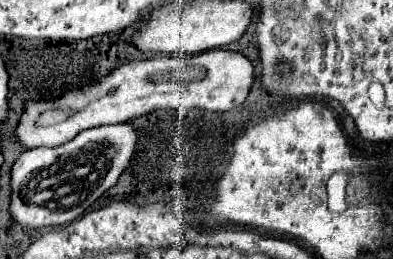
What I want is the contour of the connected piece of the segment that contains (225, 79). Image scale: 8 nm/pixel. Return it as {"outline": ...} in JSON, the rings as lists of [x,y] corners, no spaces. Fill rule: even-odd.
{"outline":[[[209,50],[199,56],[191,58],[153,58],[153,60],[139,60],[139,62],[129,62],[121,68],[117,68],[113,74],[101,78],[99,82],[71,90],[65,96],[49,102],[29,102],[21,122],[17,126],[17,140],[27,146],[27,148],[37,148],[37,146],[57,146],[67,142],[69,138],[77,136],[77,132],[103,126],[103,124],[119,124],[127,122],[129,118],[143,116],[153,110],[169,110],[169,108],[203,108],[203,110],[231,110],[239,106],[253,84],[253,64],[241,54],[241,52],[229,52],[229,50]]]}

